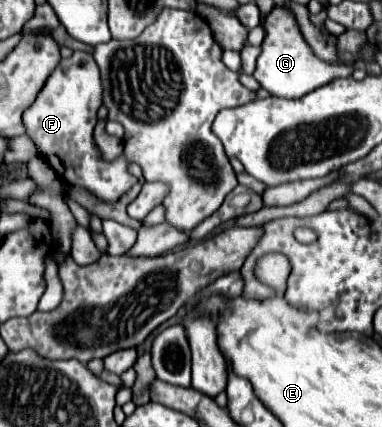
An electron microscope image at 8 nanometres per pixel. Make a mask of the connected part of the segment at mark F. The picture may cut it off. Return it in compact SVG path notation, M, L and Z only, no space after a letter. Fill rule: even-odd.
M74 52L68 60L50 74L36 102L24 112L24 126L28 136L36 142L40 154L48 158L50 166L70 186L82 186L94 192L106 202L118 200L138 180L128 174L128 162L120 156L114 162L100 160L100 152L94 146L92 130L96 126L96 112L102 106L100 72L92 54Z

